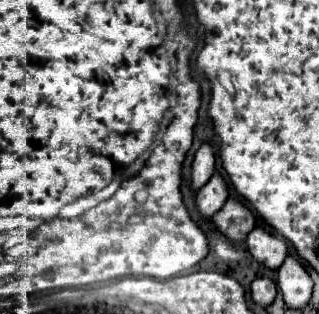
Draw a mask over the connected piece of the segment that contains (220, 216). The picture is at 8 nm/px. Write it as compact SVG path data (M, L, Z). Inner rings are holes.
M230 198L214 216L212 216L214 224L218 226L218 230L228 236L234 242L242 242L246 240L248 232L256 226L256 218L252 214L252 210L238 202L236 198Z

